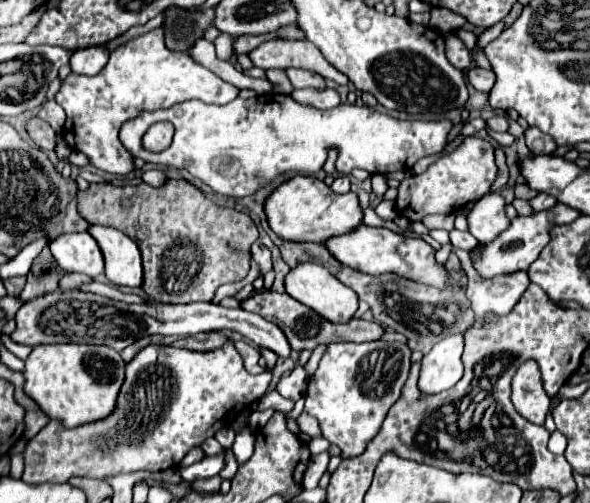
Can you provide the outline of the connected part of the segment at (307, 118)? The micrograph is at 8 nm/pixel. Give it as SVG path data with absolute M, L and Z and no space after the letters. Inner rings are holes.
M272 93L254 99L236 97L226 105L184 101L170 109L144 111L120 127L120 143L130 155L140 157L146 163L186 169L214 193L246 197L272 183L280 173L320 173L326 163L326 147L330 145L338 147L336 169L344 175L356 167L366 169L368 173L410 171L420 157L444 149L450 129L450 121L398 121L386 113L350 103L320 111L298 105L290 95ZM158 121L170 121L174 125L174 139L168 149L148 153L142 149L140 139L146 129Z

